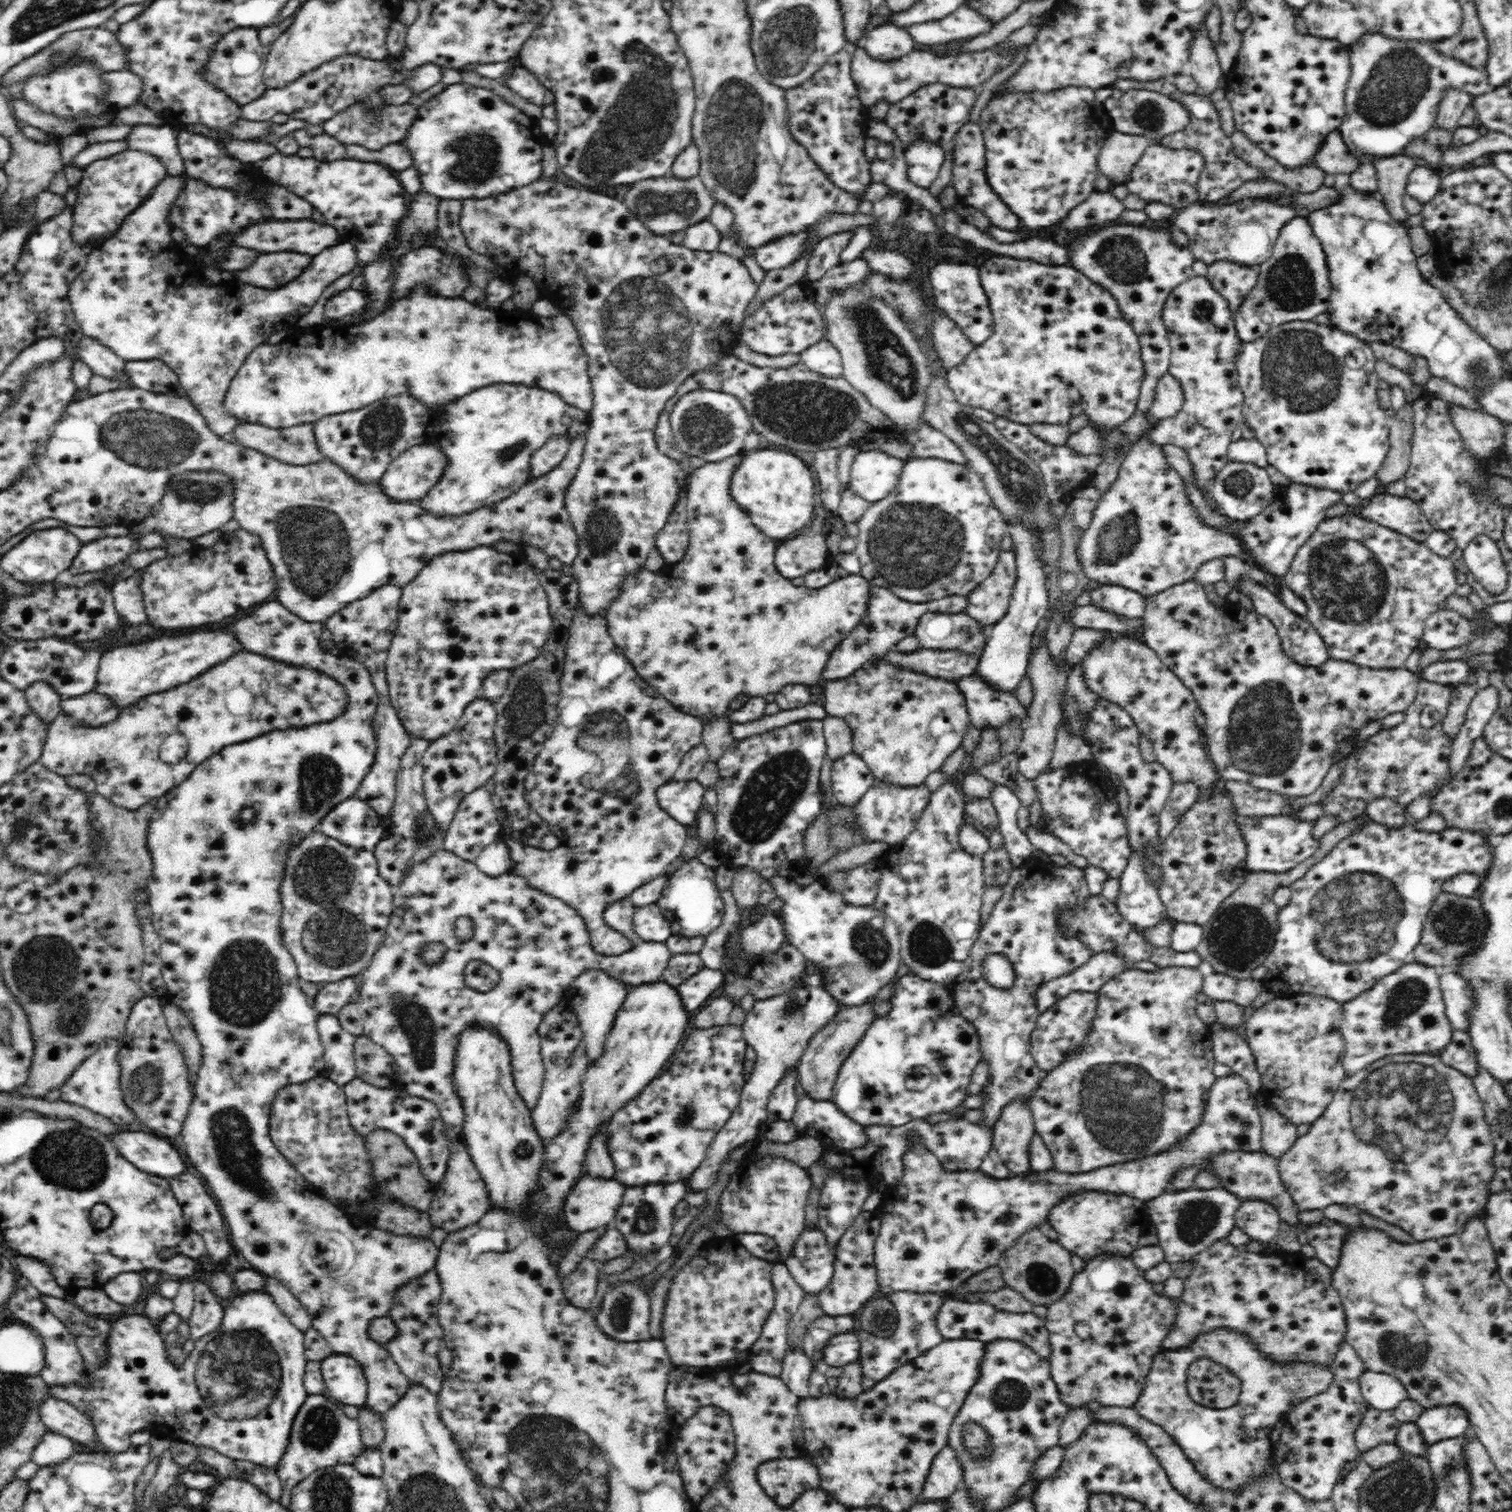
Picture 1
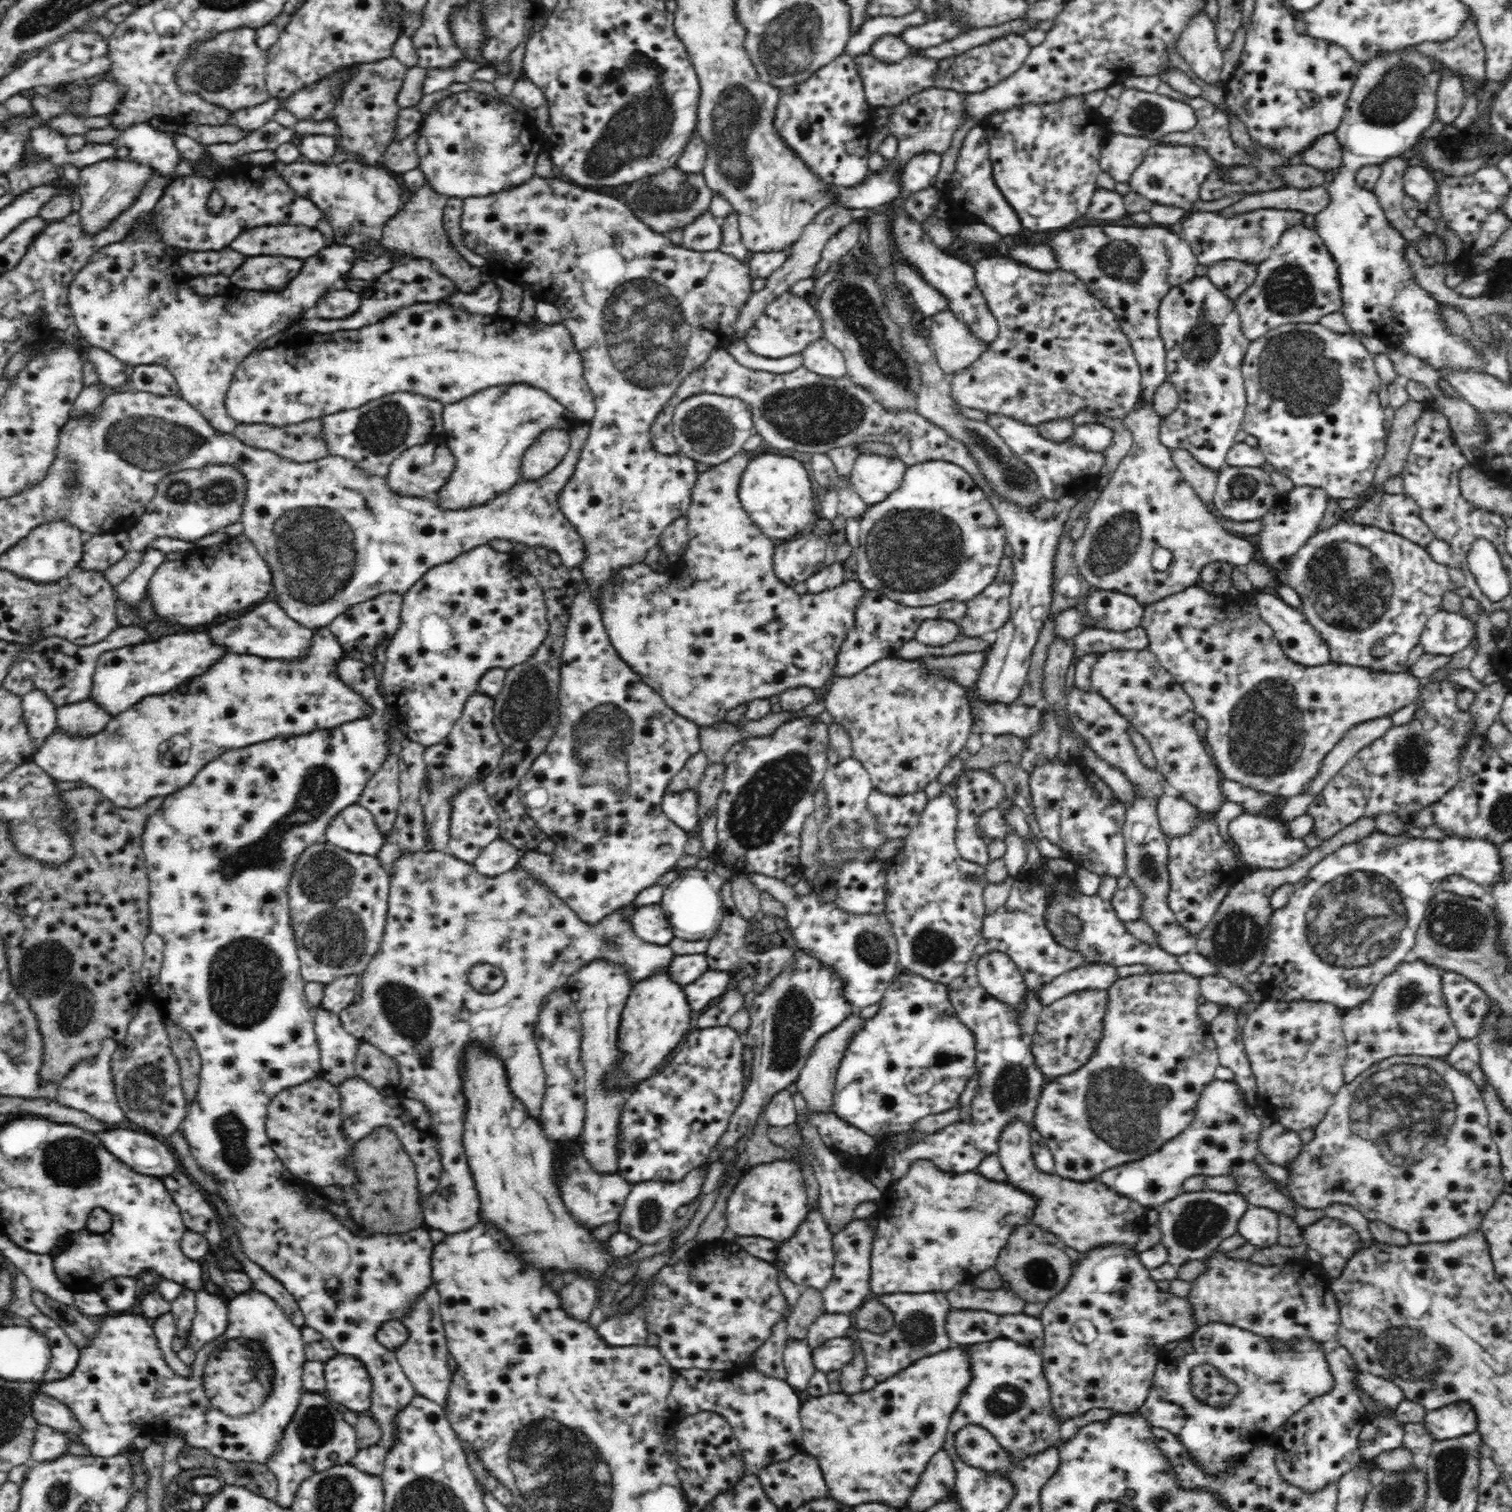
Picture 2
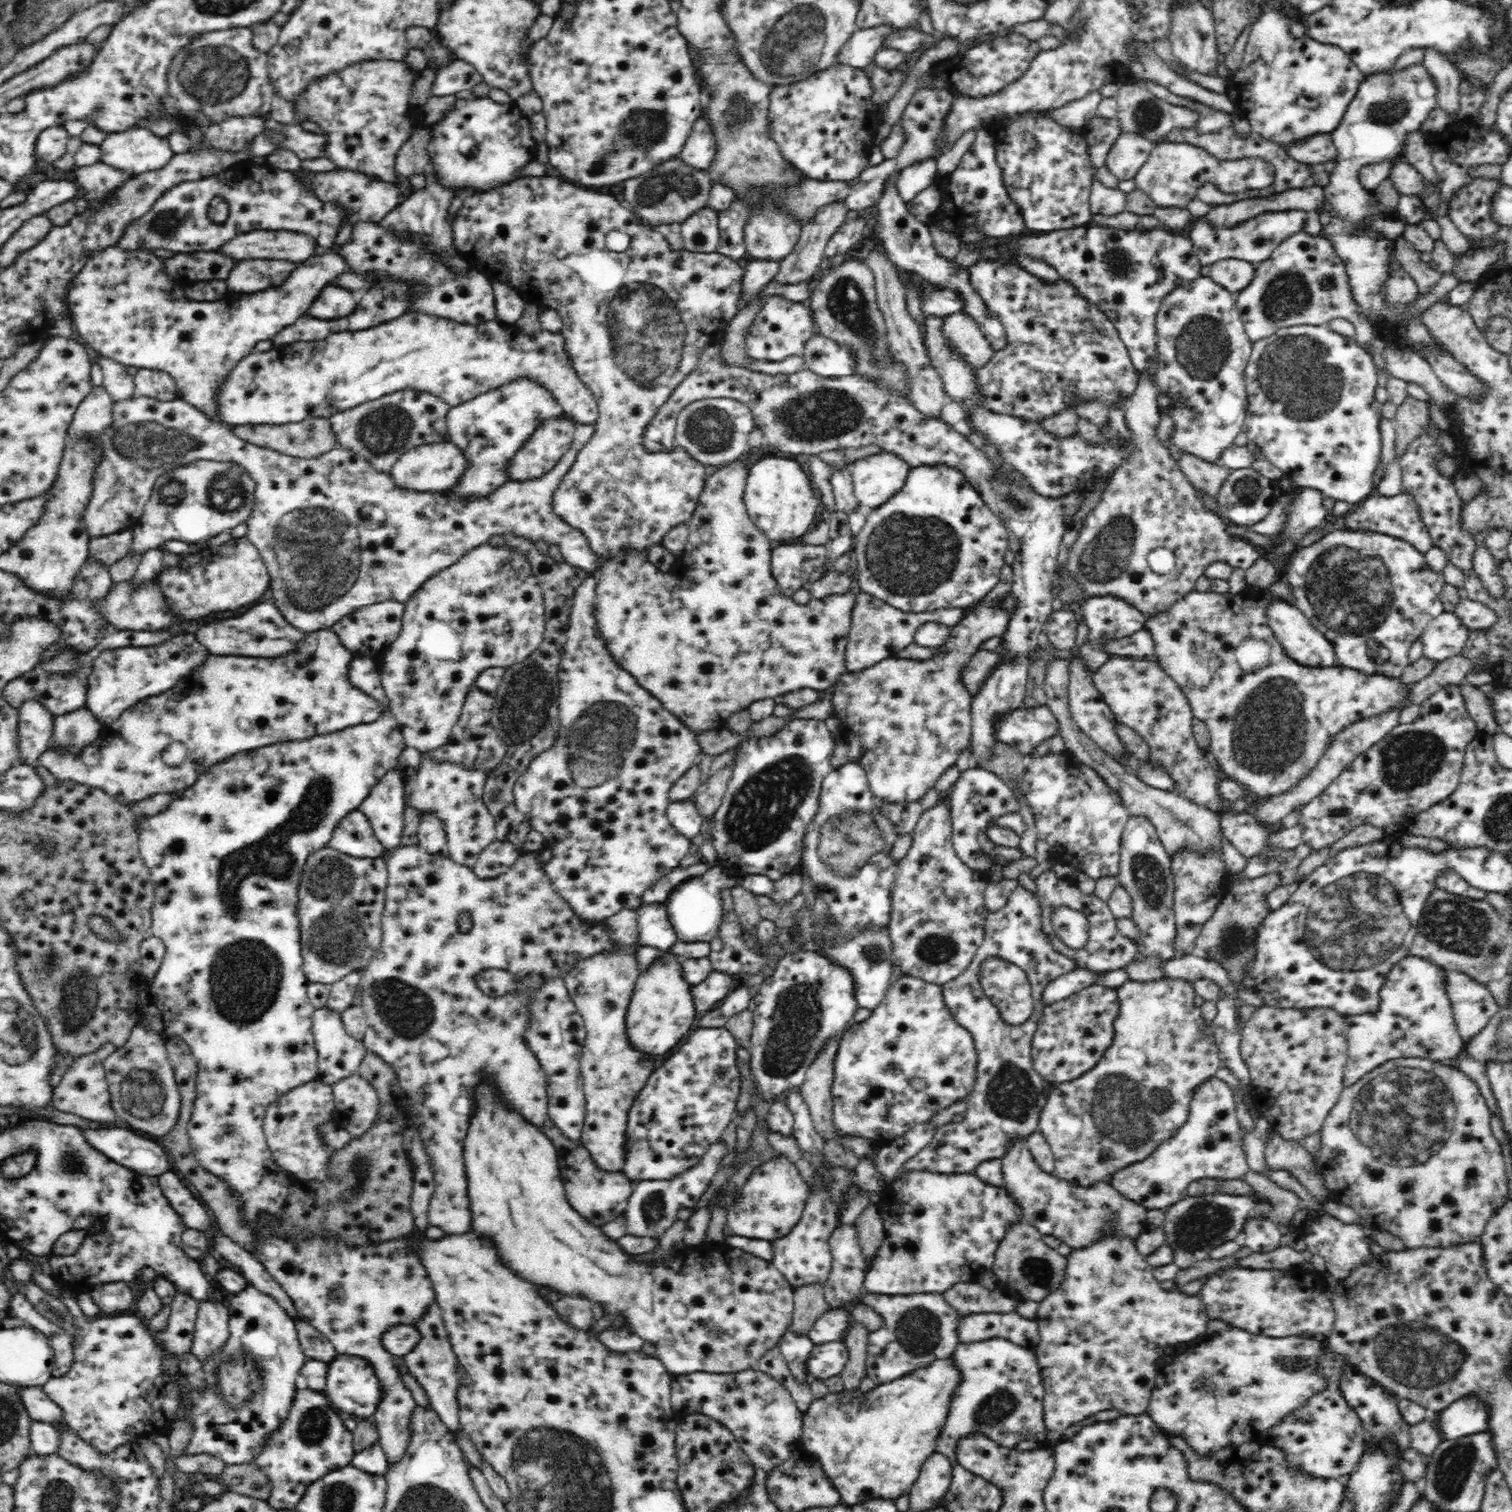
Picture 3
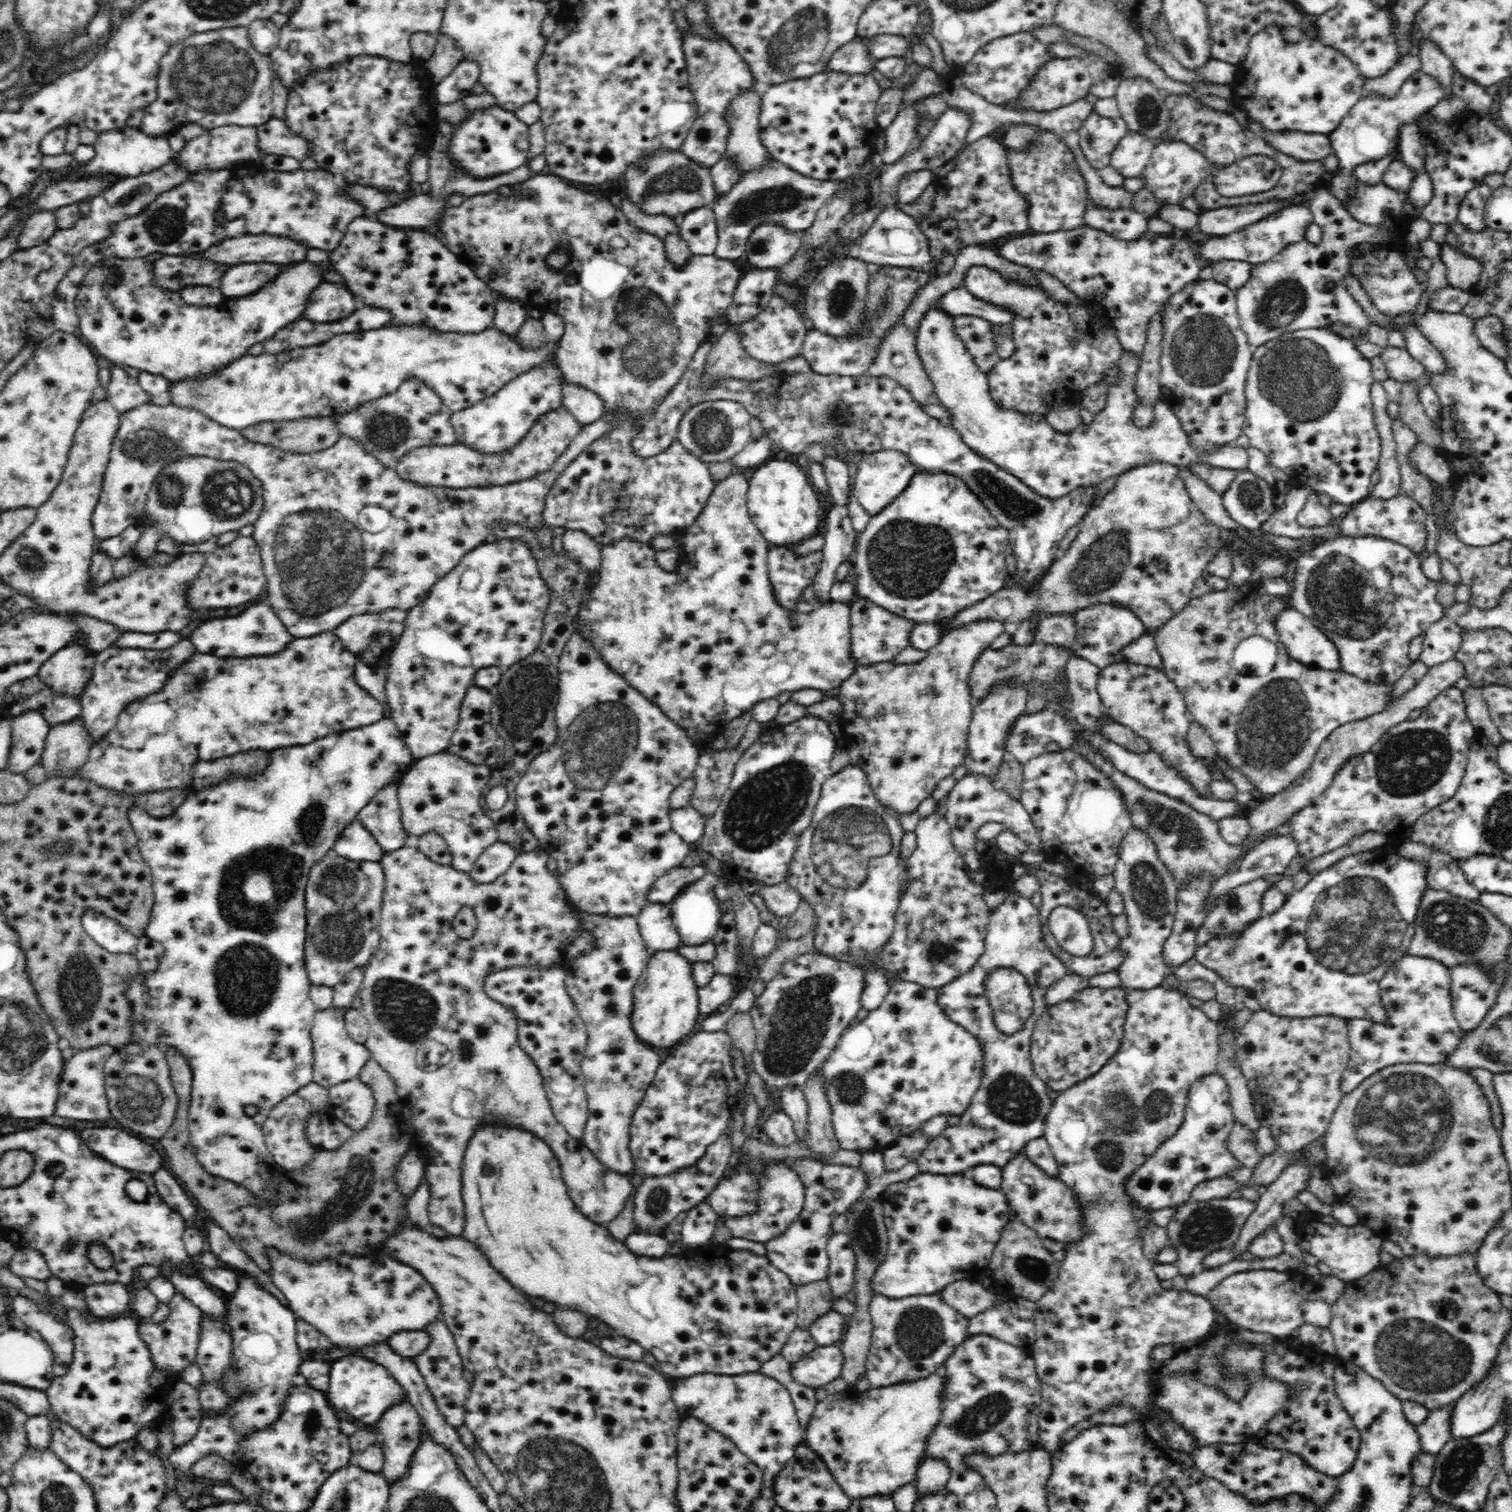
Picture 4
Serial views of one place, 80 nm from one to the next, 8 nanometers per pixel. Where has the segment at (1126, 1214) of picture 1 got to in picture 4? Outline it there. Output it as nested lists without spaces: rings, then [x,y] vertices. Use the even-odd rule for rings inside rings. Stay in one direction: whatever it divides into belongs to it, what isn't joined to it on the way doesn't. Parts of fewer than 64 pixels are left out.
[[[1016,1156],[1014,1160],[1010,1160],[1002,1169],[1001,1191],[1005,1195],[1008,1205],[1012,1207],[1015,1219],[1020,1220],[1026,1226],[1034,1229],[1040,1238],[1050,1238],[1052,1240],[1063,1243],[1076,1242],[1082,1236],[1082,1211],[1081,1202],[1077,1200],[1077,1194],[1061,1182],[1059,1178],[1051,1178],[1044,1171],[1036,1167],[1031,1160],[1026,1156]]]

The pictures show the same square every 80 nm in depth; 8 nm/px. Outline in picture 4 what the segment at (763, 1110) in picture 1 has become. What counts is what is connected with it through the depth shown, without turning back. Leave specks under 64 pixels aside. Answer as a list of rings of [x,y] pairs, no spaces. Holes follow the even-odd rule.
[[[812,951],[782,966],[778,975],[767,982],[763,994],[755,998],[754,1006],[749,1010],[757,1034],[756,1048],[752,1053],[754,1068],[769,1088],[778,1091],[782,1086],[802,1086],[825,1063],[842,1033],[856,1021],[856,1013],[862,1008],[860,996],[864,987],[865,969],[852,959],[828,957]]]

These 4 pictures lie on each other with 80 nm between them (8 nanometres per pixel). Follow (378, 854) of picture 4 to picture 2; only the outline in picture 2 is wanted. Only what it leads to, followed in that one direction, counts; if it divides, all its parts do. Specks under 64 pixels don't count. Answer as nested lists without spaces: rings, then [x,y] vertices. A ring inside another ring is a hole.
[[[359,803],[348,805],[329,822],[325,840],[342,850],[372,855],[374,858],[378,857],[385,841],[372,813]]]

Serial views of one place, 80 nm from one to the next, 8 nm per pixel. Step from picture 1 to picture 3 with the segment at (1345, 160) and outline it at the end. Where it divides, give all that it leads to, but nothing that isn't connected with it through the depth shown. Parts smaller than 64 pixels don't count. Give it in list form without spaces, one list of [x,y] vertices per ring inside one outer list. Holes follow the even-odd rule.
[[[1318,133],[1308,140],[1293,141],[1286,148],[1286,153],[1297,162],[1306,165],[1322,165],[1337,158],[1336,147],[1330,133]]]

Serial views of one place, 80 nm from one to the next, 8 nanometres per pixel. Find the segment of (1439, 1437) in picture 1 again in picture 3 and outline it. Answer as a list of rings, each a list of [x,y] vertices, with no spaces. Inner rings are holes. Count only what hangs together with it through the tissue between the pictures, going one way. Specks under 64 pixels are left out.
[[[1470,1395],[1456,1400],[1440,1411],[1438,1419],[1443,1438],[1452,1440],[1486,1431],[1489,1410],[1480,1397]]]

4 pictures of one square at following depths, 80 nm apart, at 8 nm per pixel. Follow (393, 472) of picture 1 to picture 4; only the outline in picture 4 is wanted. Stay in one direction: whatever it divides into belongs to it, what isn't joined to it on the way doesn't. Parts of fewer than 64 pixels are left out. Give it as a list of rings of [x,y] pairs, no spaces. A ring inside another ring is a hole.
[[[560,405],[556,410],[542,414],[517,445],[502,450],[501,453],[480,452],[462,443],[448,446],[423,446],[402,455],[395,470],[399,478],[423,486],[461,489],[520,482],[548,470],[579,434],[581,426],[582,424],[575,420],[574,415],[567,412],[565,406]]]

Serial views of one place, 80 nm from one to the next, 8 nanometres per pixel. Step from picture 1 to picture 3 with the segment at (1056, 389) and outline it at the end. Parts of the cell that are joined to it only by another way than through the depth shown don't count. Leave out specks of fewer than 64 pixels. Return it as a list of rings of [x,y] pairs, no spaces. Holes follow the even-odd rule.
[[[978,261],[968,271],[970,285],[982,298],[986,307],[1003,324],[1007,334],[1007,345],[1001,351],[995,351],[991,355],[990,362],[987,362],[983,367],[975,368],[976,395],[979,397],[979,400],[983,401],[983,404],[987,405],[988,409],[992,409],[995,413],[1011,414],[1012,416],[1023,418],[1024,421],[1041,422],[1045,418],[1060,413],[1062,410],[1072,409],[1080,402],[1090,400],[1090,398],[1097,398],[1105,402],[1110,409],[1118,400],[1128,401],[1128,398],[1132,396],[1137,388],[1139,371],[1131,361],[1129,350],[1126,348],[1125,343],[1122,342],[1113,322],[1098,309],[1098,306],[1082,298],[1080,292],[1073,286],[1073,283],[1060,278],[1055,283],[1044,283],[1042,279],[1028,273],[1028,271],[1018,267],[1018,265],[1006,265],[996,261]]]

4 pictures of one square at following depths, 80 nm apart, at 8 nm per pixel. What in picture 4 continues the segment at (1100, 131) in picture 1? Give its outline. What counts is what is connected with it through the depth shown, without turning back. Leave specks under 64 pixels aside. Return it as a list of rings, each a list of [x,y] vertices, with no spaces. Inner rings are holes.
[[[1038,128],[1038,142],[1030,154],[1024,151],[1008,150],[1012,183],[1018,194],[1022,194],[1030,206],[1027,209],[1028,224],[1036,234],[1050,234],[1055,231],[1076,230],[1085,225],[1085,211],[1089,193],[1085,178],[1076,172],[1074,156],[1079,155],[1064,144],[1052,132]]]

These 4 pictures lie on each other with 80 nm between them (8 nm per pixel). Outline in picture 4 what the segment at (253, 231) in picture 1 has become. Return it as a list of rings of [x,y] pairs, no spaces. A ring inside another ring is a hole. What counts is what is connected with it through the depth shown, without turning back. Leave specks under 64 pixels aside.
[[[268,234],[242,235],[222,241],[210,249],[198,253],[200,259],[222,262],[222,264],[280,263],[290,265],[305,260],[306,246],[288,237]]]

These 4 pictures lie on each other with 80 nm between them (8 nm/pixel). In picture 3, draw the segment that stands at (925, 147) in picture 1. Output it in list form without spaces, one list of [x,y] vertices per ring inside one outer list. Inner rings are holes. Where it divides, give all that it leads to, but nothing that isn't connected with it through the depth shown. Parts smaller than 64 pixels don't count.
[[[924,159],[918,164],[904,168],[897,176],[899,196],[908,203],[929,186],[936,184],[936,159]]]

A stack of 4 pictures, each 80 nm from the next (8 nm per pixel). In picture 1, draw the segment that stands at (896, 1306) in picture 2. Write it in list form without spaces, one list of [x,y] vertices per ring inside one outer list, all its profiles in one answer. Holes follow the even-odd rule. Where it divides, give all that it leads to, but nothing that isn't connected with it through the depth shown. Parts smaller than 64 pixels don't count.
[[[900,1291],[885,1295],[884,1299],[888,1299],[896,1307],[896,1328],[894,1328],[892,1336],[882,1338],[864,1330],[856,1332],[858,1341],[860,1341],[859,1361],[863,1368],[863,1376],[870,1376],[876,1383],[892,1374],[899,1366],[924,1354],[938,1343],[946,1341],[940,1334],[936,1323],[940,1307],[946,1298],[942,1298],[938,1293],[920,1294]]]

